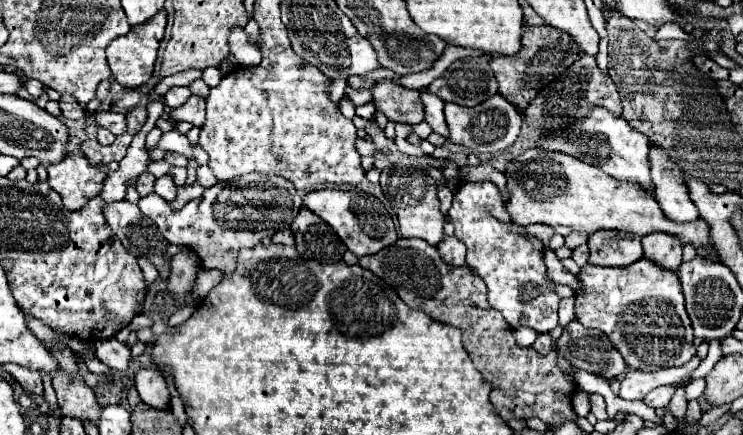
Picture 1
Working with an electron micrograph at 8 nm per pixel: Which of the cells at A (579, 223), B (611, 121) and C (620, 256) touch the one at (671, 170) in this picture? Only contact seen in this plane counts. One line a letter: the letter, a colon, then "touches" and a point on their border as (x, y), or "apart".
A: touches (667, 217)
B: touches (650, 169)
C: apart

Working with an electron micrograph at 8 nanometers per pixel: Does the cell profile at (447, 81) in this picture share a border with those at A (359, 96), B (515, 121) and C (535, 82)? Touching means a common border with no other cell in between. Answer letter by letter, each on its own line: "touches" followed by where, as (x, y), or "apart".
A: apart
B: touches (468, 105)
C: touches (494, 74)

